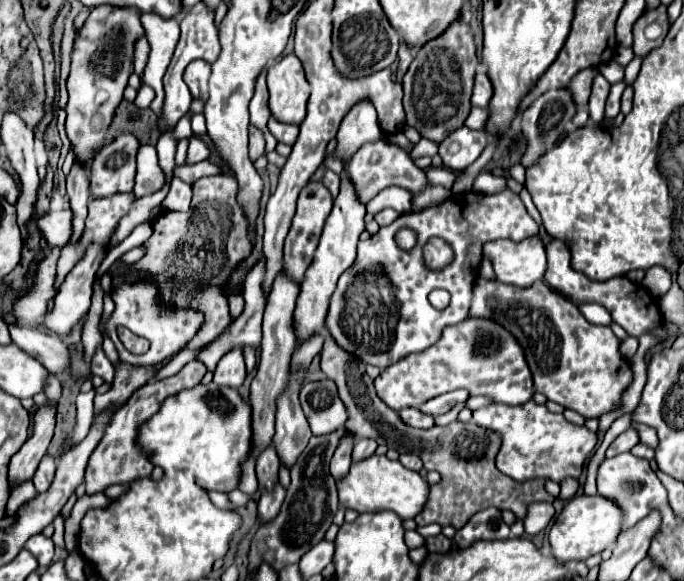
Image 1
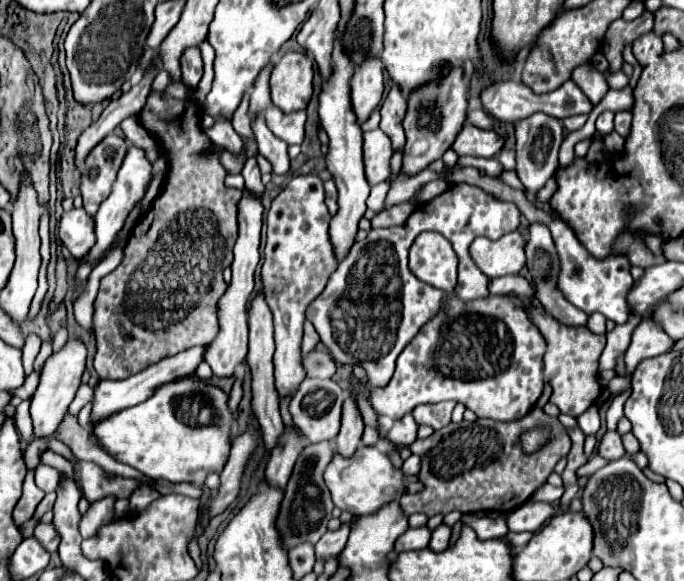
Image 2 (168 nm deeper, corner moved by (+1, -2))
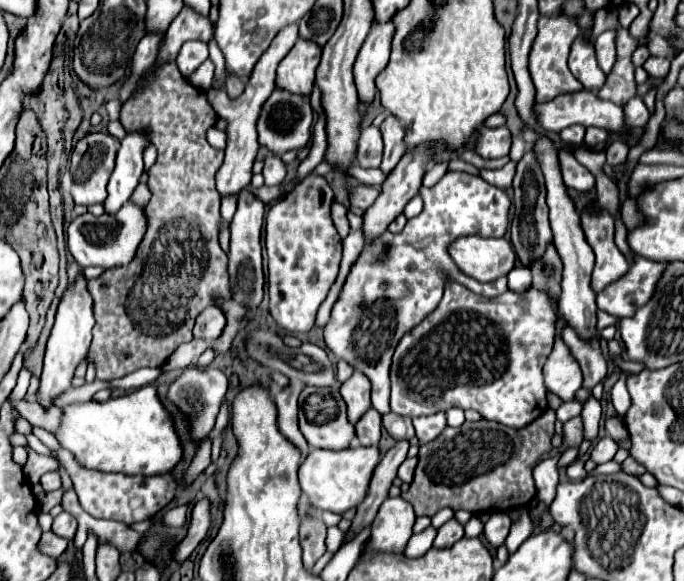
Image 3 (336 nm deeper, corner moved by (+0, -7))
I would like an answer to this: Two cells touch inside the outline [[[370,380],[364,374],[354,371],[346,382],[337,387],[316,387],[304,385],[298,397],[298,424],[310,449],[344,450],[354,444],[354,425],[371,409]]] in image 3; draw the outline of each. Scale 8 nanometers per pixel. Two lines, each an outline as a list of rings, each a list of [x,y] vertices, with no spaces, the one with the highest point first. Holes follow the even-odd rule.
[[[354,371],[354,374],[348,377],[346,382],[340,383],[338,388],[346,404],[349,423],[357,425],[363,414],[372,407],[370,380],[364,374]]]
[[[304,385],[298,397],[298,424],[311,450],[344,450],[356,439],[354,425],[348,421],[346,404],[337,387]]]

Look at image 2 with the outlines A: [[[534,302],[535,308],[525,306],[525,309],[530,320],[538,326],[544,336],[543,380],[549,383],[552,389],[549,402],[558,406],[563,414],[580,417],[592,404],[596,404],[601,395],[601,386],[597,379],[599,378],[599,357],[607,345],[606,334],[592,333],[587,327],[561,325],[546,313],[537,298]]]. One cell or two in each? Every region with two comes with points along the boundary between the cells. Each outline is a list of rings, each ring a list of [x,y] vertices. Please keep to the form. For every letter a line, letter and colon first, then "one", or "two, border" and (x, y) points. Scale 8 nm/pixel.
A: one

